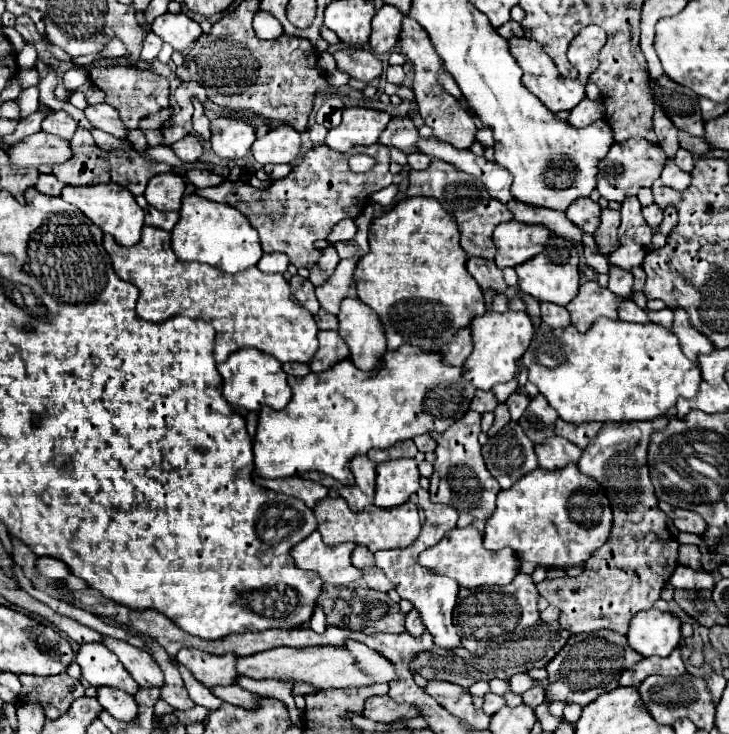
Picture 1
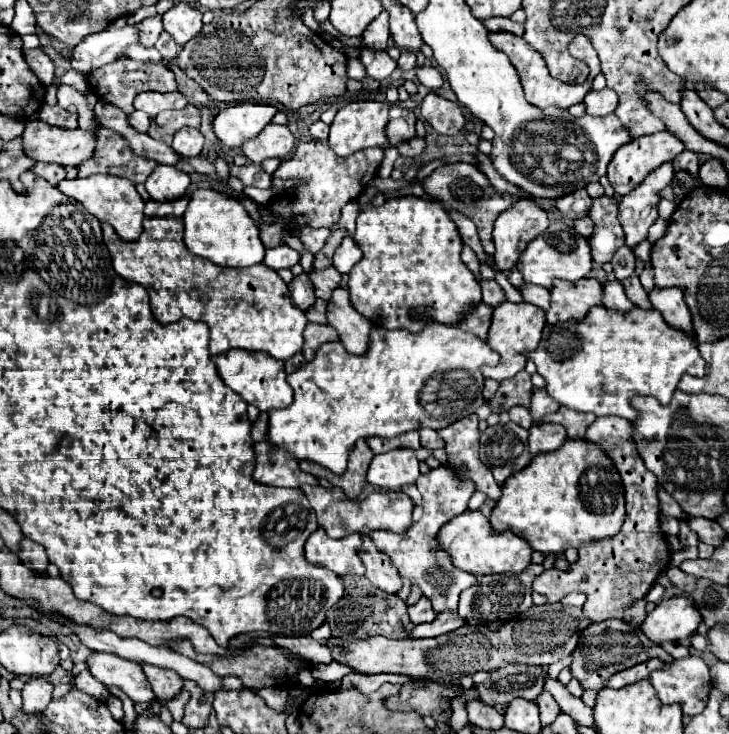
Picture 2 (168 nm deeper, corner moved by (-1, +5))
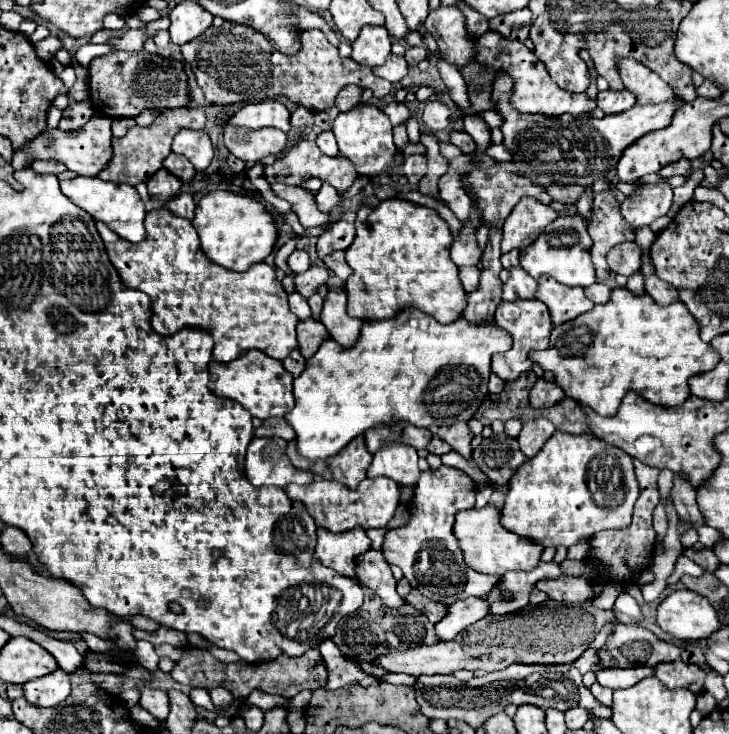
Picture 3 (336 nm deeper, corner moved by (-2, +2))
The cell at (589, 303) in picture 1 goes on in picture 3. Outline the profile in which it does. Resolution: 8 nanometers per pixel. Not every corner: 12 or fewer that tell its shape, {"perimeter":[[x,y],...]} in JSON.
{"perimeter":[[538,280],[554,326],[594,308],[584,288]]}

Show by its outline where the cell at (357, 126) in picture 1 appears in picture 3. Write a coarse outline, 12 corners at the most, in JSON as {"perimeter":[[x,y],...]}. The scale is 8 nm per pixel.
{"perimeter":[[374,104],[340,112],[332,132],[358,174],[396,168],[388,116]]}

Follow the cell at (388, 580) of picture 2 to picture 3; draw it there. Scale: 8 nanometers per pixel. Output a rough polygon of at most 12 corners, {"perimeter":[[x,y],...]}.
{"perimeter":[[380,550],[360,554],[358,582],[372,588],[388,608],[404,600]]}

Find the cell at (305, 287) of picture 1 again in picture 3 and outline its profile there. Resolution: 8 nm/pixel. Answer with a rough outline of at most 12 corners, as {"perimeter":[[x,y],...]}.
{"perimeter":[[298,292],[290,294],[290,310],[300,318],[310,318],[310,306]]}

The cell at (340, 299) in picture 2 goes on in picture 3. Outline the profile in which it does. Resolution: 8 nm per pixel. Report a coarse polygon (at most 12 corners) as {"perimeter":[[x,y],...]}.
{"perimeter":[[344,290],[328,292],[320,320],[340,346],[354,346],[362,322],[348,316]]}

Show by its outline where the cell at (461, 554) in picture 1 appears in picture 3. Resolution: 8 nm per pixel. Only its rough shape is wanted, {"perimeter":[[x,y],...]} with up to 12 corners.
{"perimeter":[[492,504],[456,514],[466,566],[532,570],[542,546],[508,532]]}

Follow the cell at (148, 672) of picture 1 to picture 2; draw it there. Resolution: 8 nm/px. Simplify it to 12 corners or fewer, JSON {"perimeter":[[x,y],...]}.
{"perimeter":[[141,665],[157,699],[171,701],[183,689],[173,671]]}

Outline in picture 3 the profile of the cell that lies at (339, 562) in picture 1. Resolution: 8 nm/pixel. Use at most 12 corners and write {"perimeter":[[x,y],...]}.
{"perimeter":[[318,528],[314,558],[356,578],[356,558],[370,540],[362,528]]}

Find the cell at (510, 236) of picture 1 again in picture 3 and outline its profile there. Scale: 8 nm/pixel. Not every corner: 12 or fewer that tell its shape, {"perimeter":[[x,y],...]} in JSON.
{"perimeter":[[522,198],[502,226],[502,254],[530,246],[554,218]]}

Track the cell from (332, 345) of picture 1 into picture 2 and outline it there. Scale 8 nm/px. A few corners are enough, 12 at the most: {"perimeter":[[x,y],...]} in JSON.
{"perimeter":[[309,323],[305,327],[303,355],[313,359],[323,343],[337,341],[331,325]]}

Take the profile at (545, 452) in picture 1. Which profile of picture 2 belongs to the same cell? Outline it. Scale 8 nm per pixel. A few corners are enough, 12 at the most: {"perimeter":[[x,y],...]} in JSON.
{"perimeter":[[535,423],[529,429],[531,455],[563,445],[567,433],[555,423]]}

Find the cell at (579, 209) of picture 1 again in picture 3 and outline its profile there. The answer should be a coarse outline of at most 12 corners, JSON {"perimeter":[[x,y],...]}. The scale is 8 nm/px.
{"perimeter":[[548,186],[552,200],[572,206],[586,188],[582,186]]}

